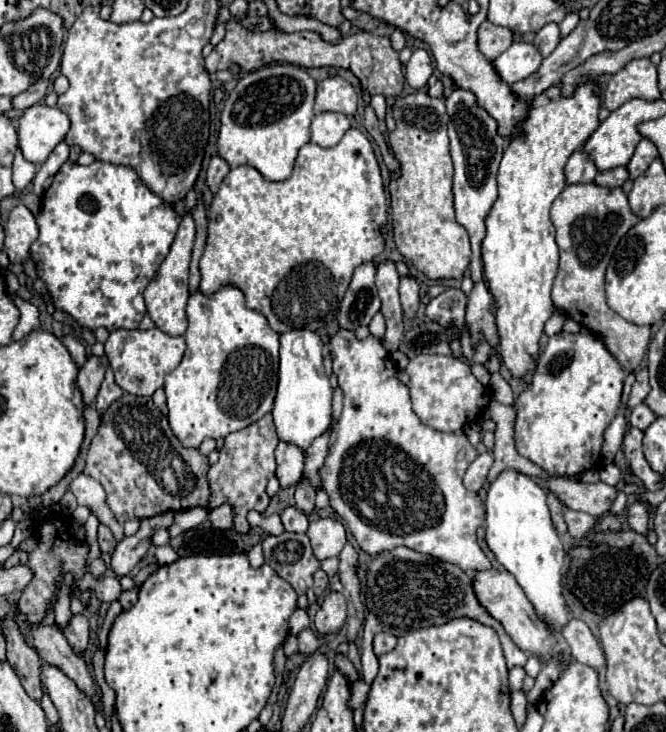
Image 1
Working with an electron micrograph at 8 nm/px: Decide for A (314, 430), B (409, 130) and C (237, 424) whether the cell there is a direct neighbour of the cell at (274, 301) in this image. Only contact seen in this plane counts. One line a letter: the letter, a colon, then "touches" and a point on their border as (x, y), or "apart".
A: touches (300, 328)
B: touches (389, 212)
C: touches (246, 304)

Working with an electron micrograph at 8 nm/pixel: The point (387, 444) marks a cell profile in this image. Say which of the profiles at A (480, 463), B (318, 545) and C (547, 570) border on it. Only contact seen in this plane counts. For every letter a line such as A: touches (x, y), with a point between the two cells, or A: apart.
A: touches (465, 472)
B: touches (345, 527)
C: touches (485, 513)

